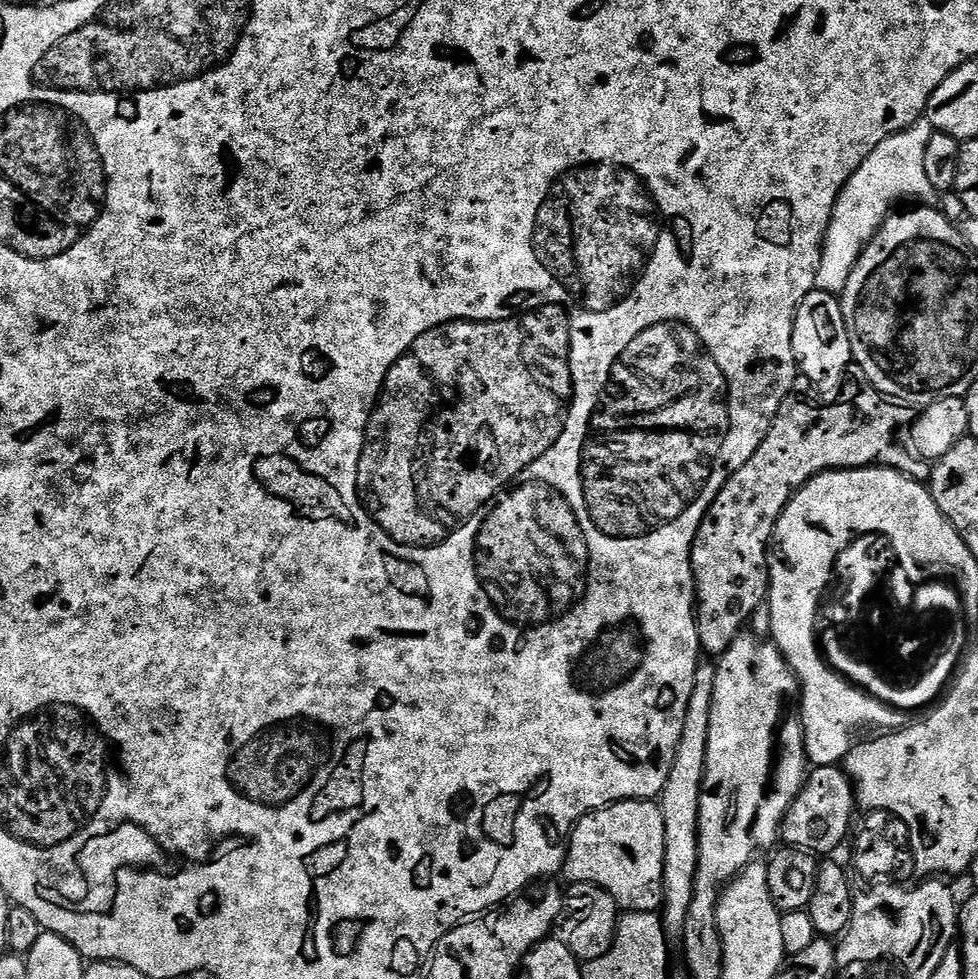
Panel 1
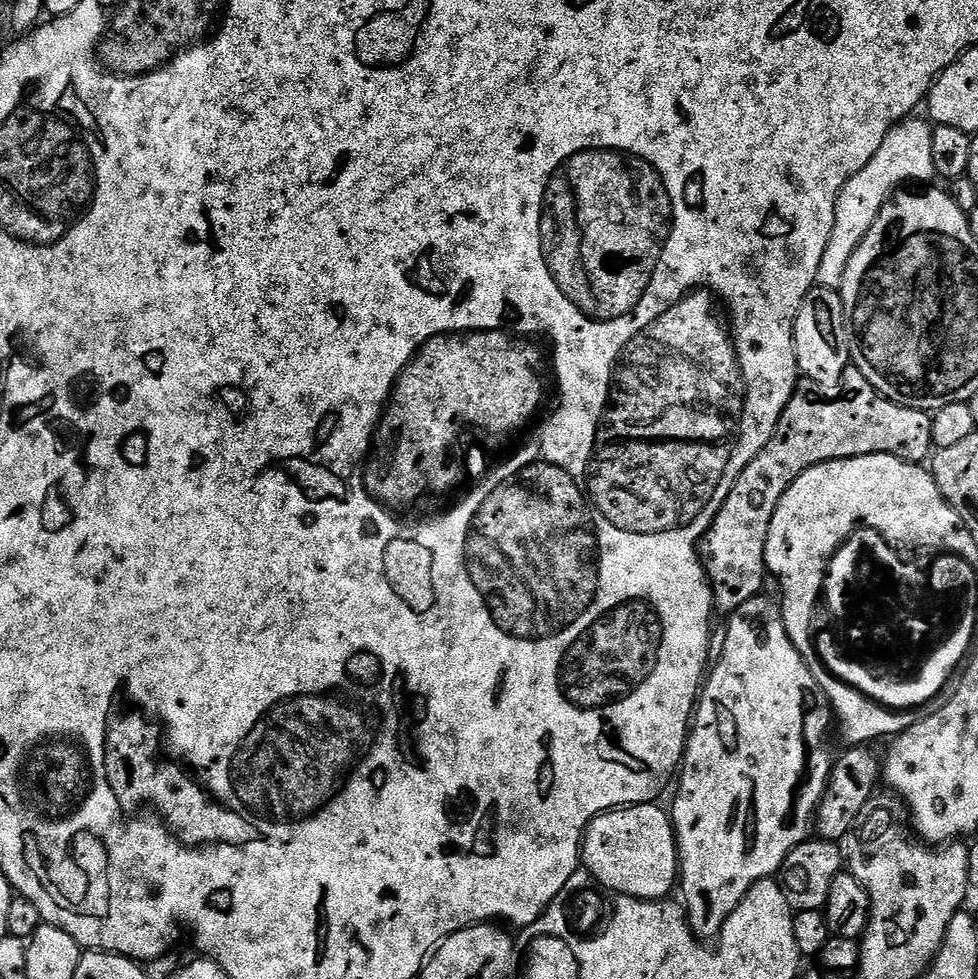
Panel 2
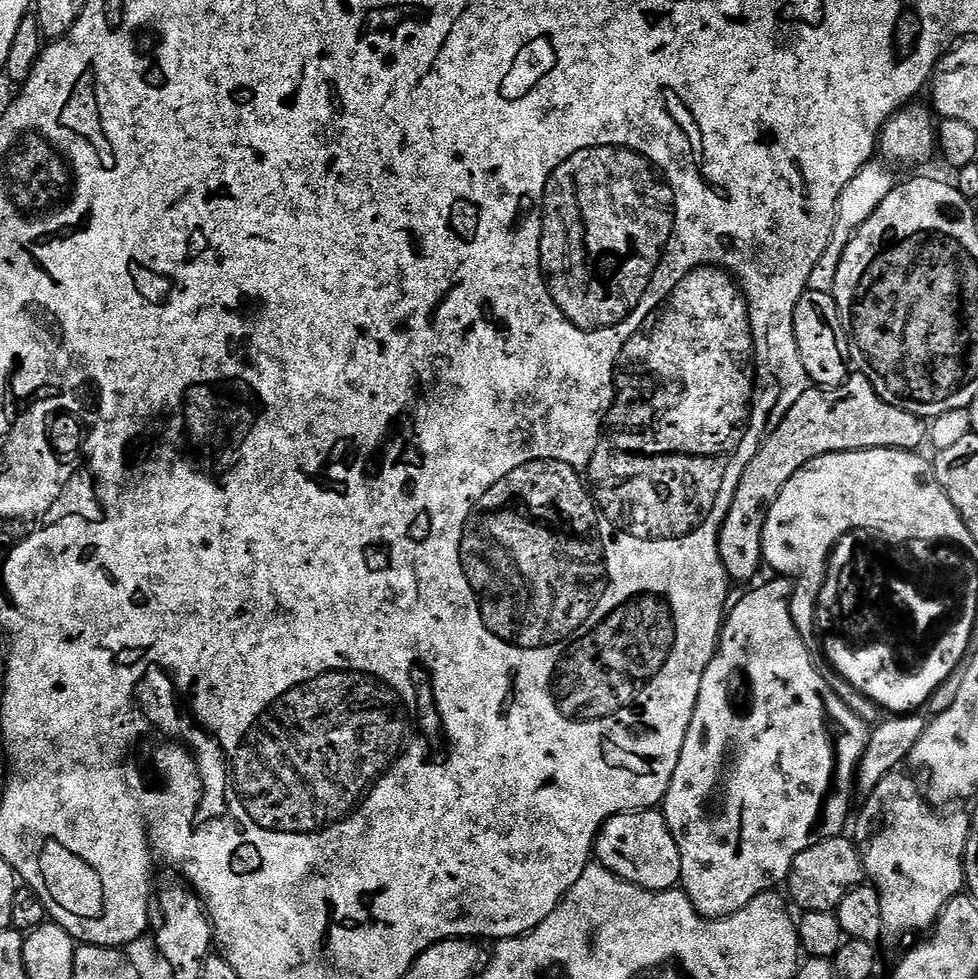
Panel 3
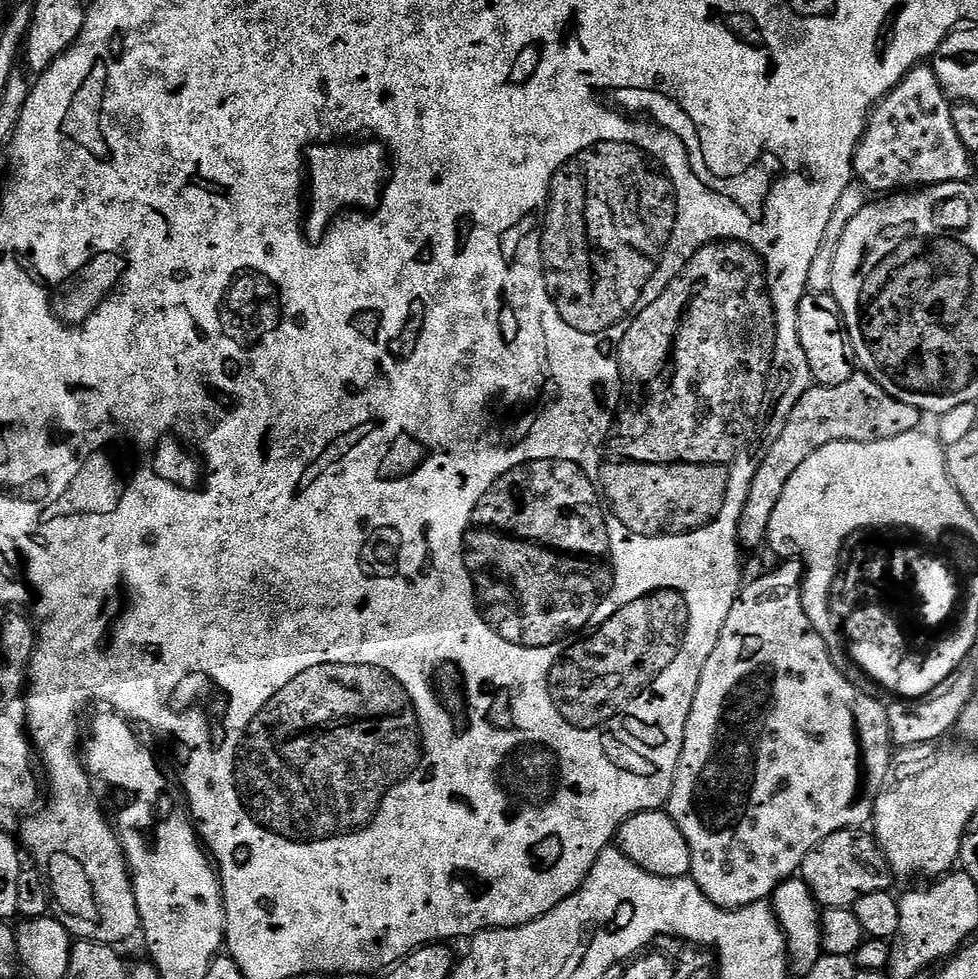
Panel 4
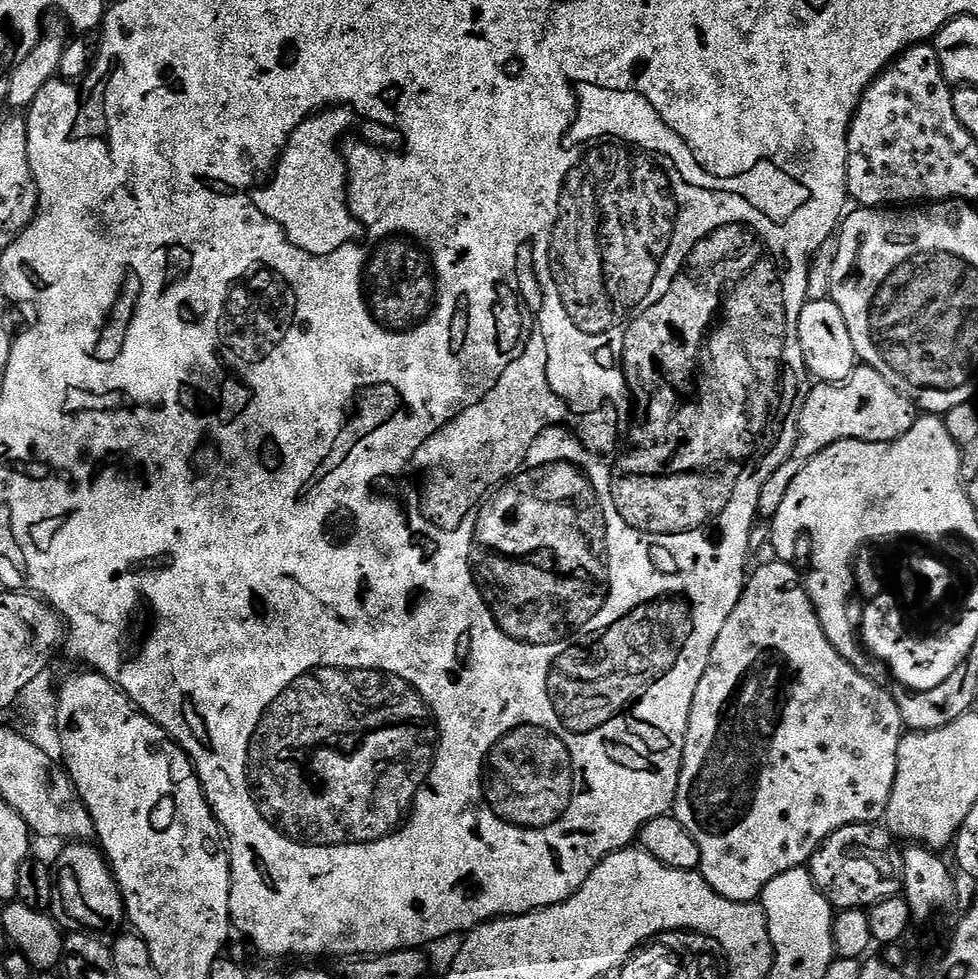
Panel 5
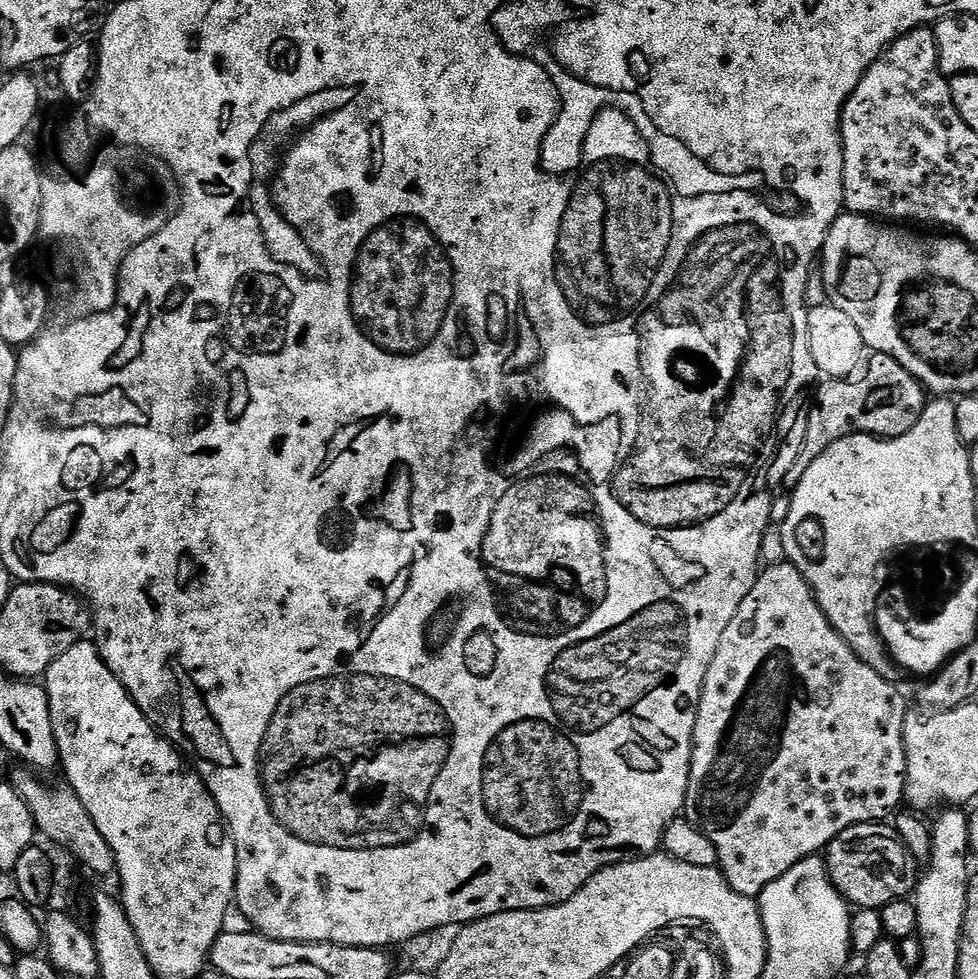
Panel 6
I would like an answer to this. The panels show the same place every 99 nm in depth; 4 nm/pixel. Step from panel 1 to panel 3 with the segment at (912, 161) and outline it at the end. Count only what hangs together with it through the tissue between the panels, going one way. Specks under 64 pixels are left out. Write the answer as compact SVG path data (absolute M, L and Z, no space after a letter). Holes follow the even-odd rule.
M869 162L869 164L859 172L848 183L846 190L842 190L842 194L838 198L838 206L836 207L836 225L832 231L830 242L826 246L826 250L822 254L822 258L818 258L818 262L814 266L814 270L808 279L808 288L813 292L831 292L838 278L838 266L842 262L842 254L846 250L846 246L852 240L852 236L857 232L870 218L870 214L874 214L874 210L878 210L878 206L882 206L882 202L886 198L886 194L890 194L890 190L895 188L898 180L892 177L893 169L887 163Z

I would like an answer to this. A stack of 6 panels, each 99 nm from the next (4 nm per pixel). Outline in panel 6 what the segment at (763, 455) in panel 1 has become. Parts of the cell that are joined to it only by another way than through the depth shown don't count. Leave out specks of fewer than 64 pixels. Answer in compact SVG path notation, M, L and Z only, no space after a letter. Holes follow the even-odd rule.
M879 354L871 358L873 360L869 362L868 369L866 369L866 364L863 371L855 378L828 378L823 381L824 385L821 383L815 389L814 403L808 413L804 440L795 453L797 456L792 469L789 472L787 469L786 472L789 485L795 486L802 478L802 474L806 474L810 462L814 462L818 454L822 454L827 448L834 446L834 442L842 438L847 436L879 436L881 438L905 436L920 420L926 403L926 393L922 385L896 360Z

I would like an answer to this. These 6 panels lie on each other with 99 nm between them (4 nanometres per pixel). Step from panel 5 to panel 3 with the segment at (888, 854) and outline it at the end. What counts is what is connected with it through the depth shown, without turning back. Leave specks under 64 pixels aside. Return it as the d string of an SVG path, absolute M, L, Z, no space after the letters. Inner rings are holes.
M841 834L826 838L814 846L810 846L810 850L802 850L802 854L798 854L798 858L794 858L794 866L790 866L786 889L788 888L789 893L787 892L787 895L790 897L791 903L795 907L797 904L801 913L835 912L837 906L846 898L846 894L850 894L850 890L854 890L858 885L865 883L866 871L861 849L858 844L856 848L855 842L847 840L846 837L847 835Z

